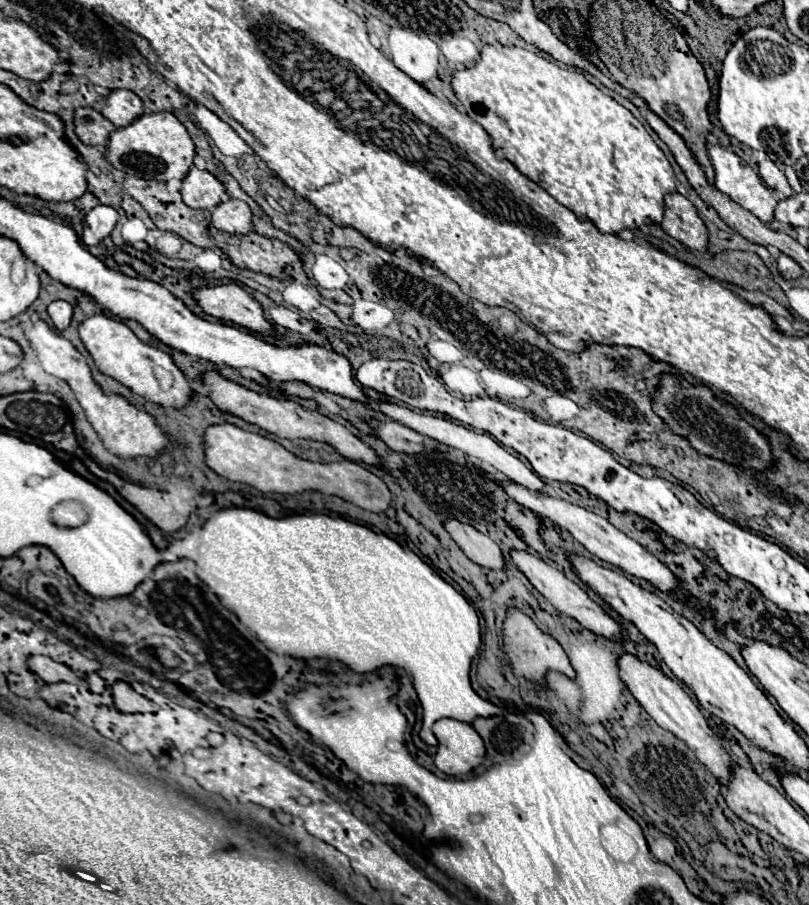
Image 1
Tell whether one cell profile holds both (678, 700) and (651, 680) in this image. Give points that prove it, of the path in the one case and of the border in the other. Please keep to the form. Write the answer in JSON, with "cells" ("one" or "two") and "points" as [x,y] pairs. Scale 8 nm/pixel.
{"cells":"one","points":[[665,686]]}

